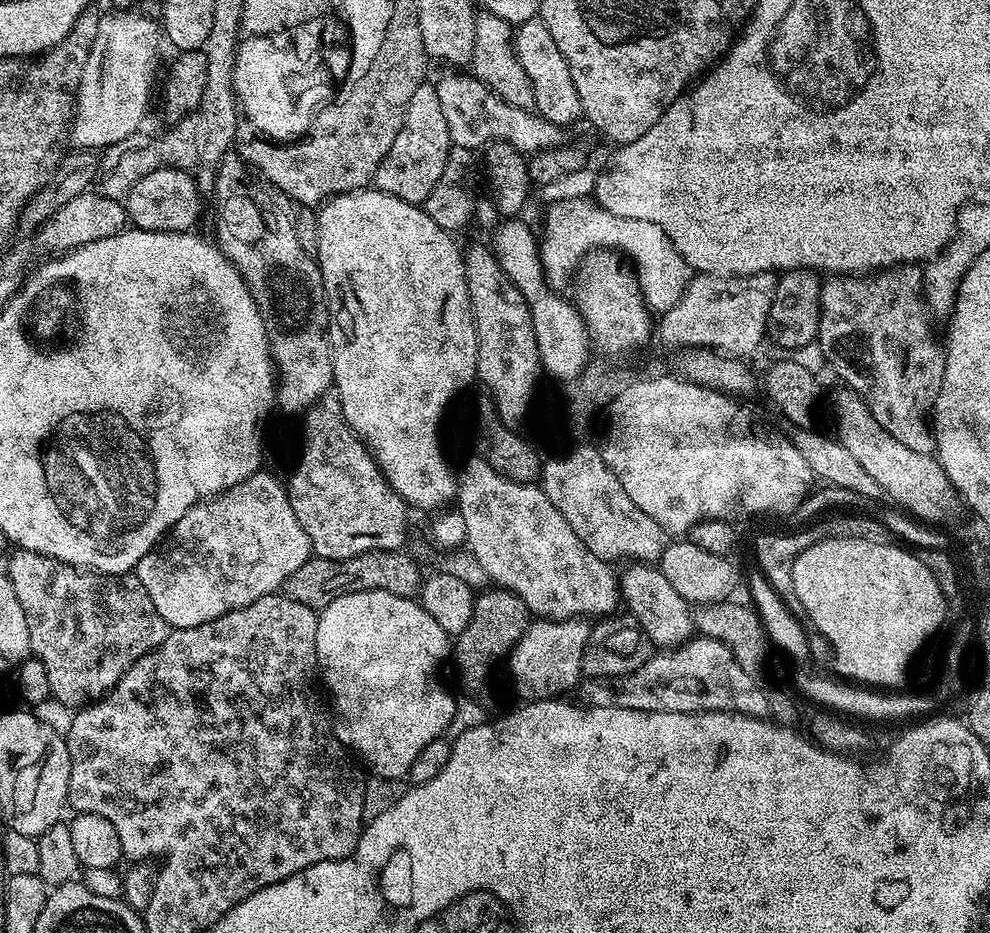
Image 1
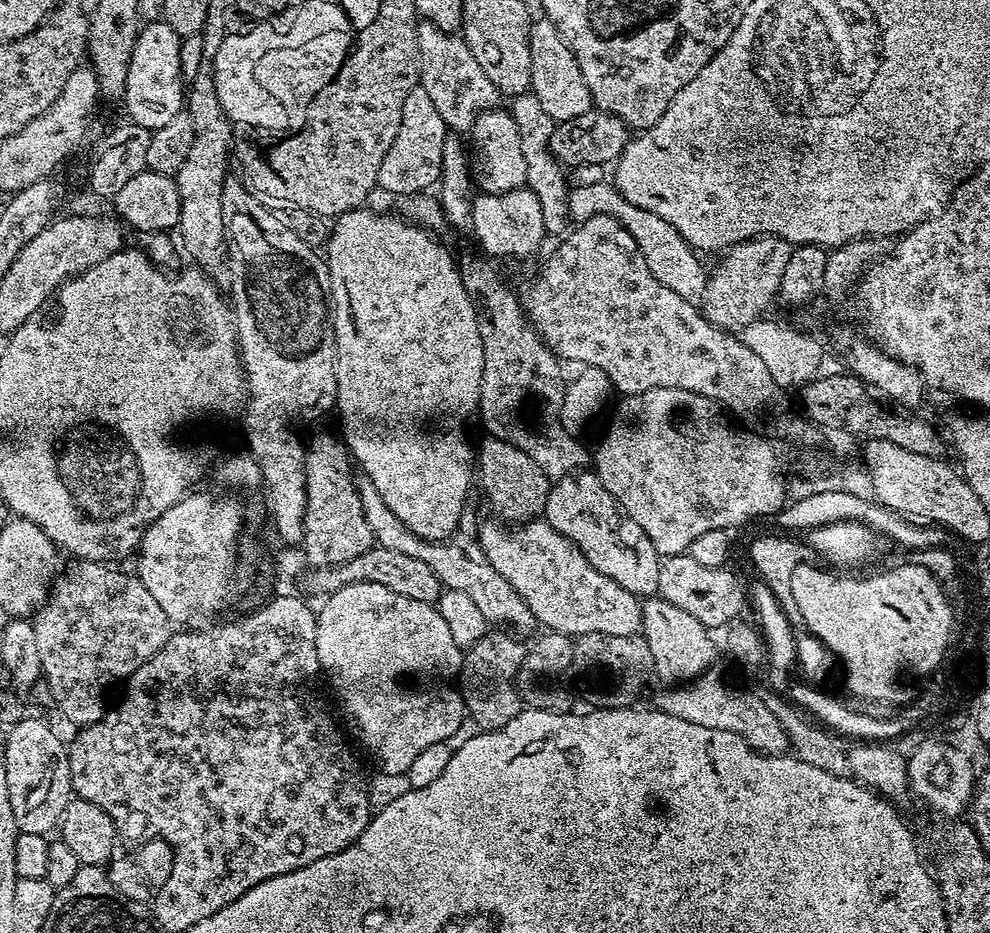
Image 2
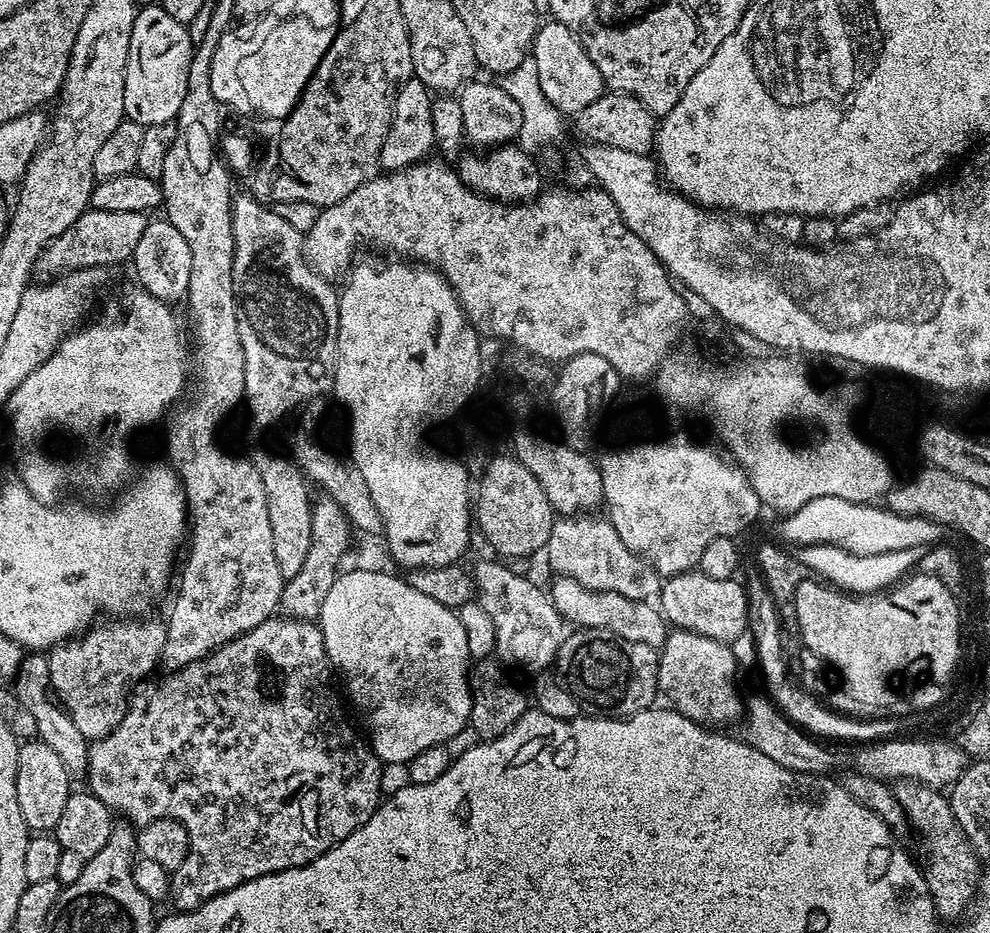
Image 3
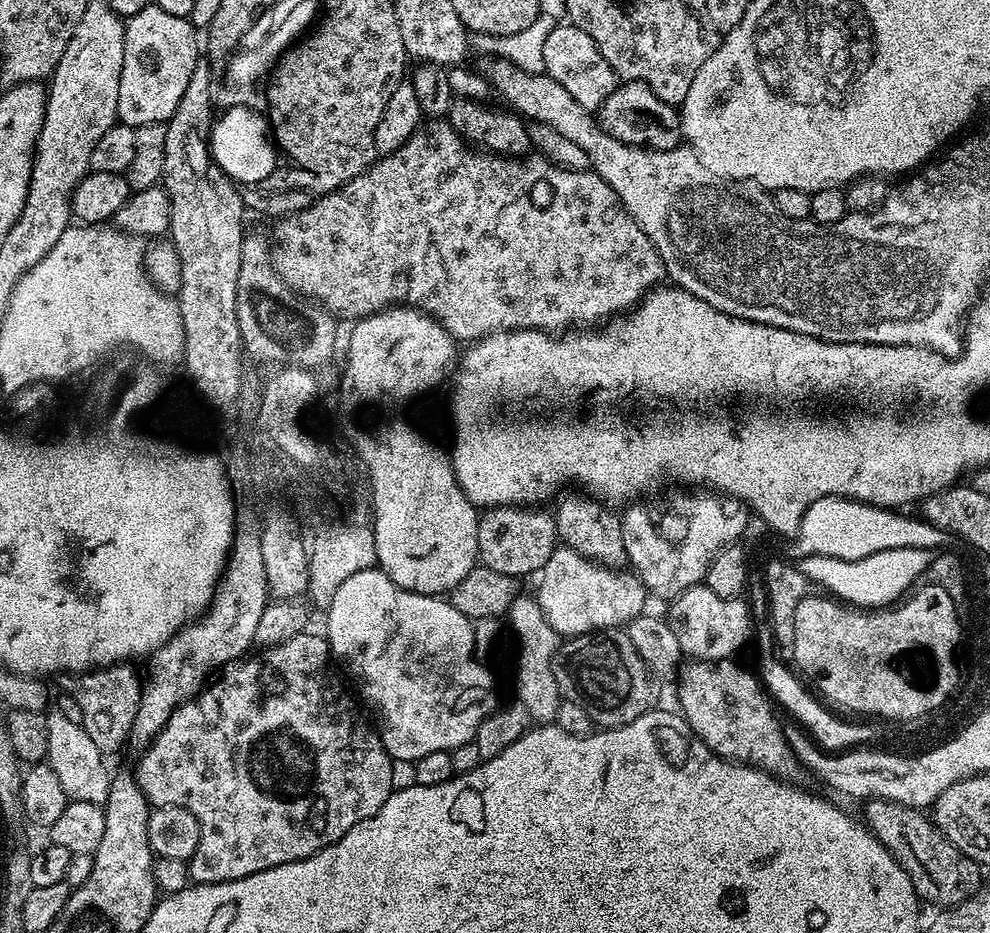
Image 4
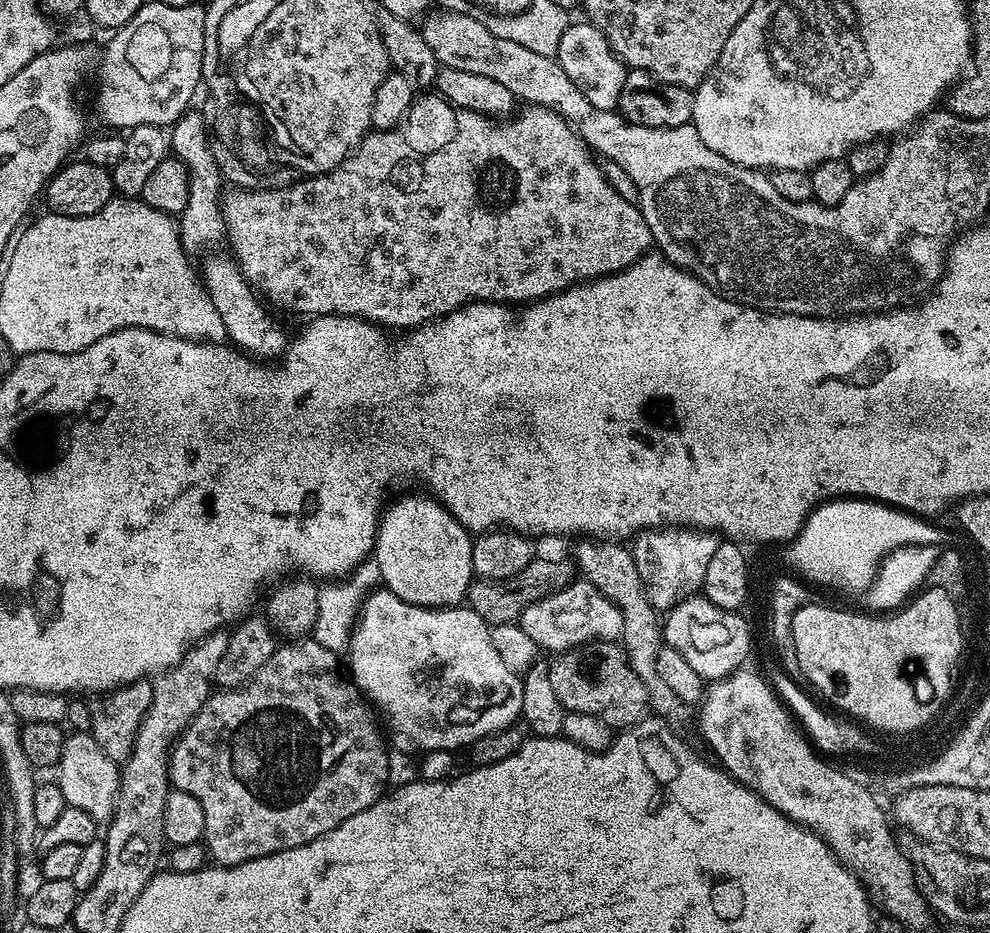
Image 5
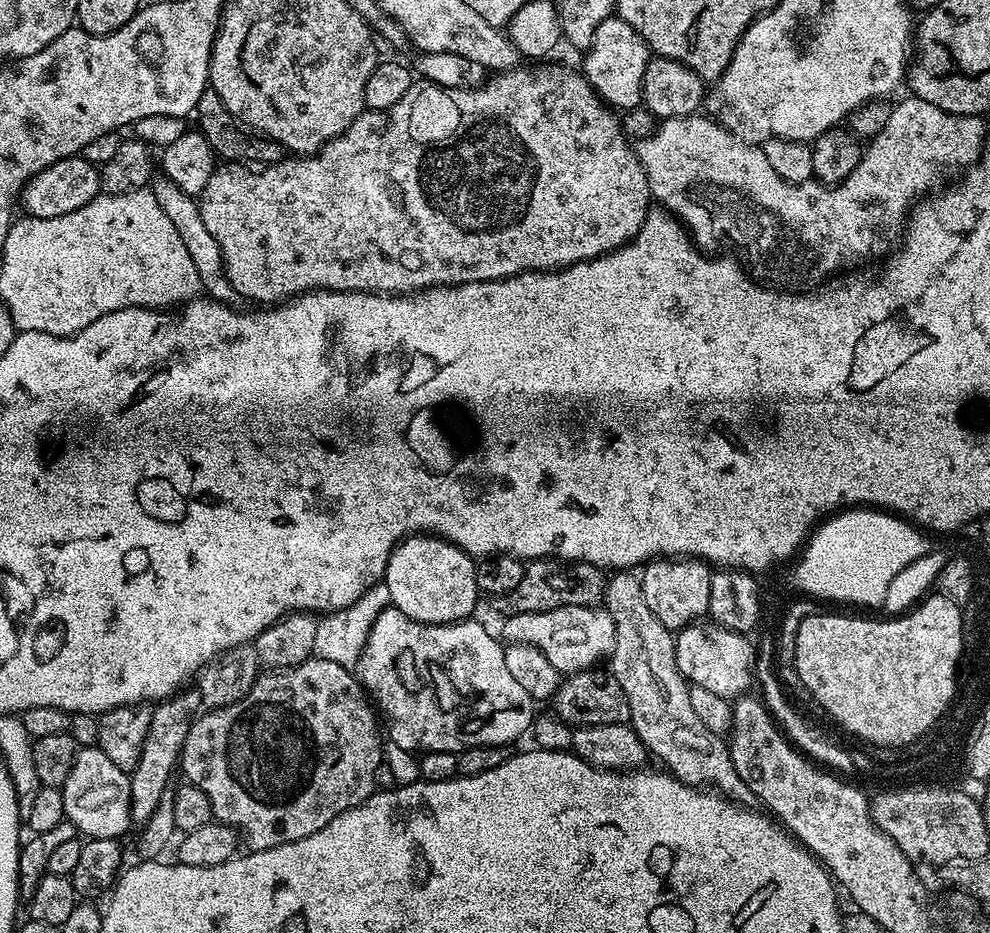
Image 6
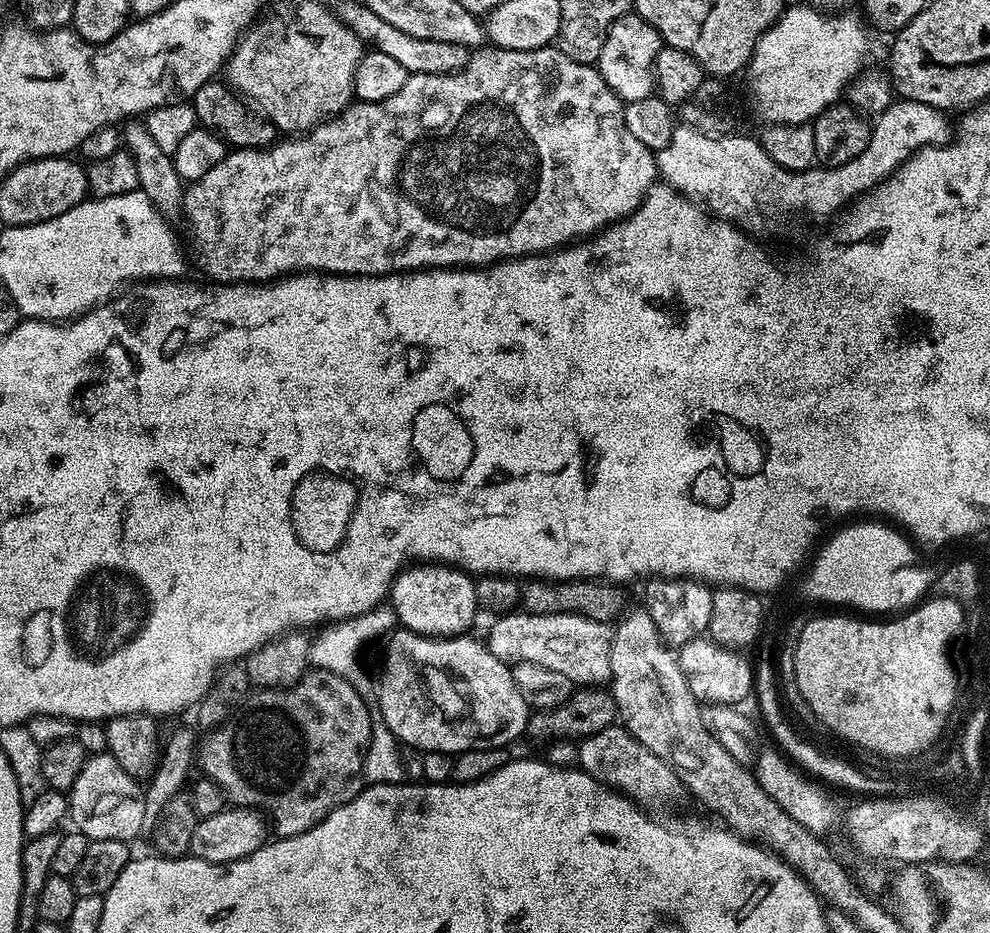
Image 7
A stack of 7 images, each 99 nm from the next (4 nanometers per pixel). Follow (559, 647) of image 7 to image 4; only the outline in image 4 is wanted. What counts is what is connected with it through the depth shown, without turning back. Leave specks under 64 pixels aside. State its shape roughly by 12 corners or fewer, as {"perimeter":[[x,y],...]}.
{"perimeter":[[567,546],[534,598],[564,638],[619,629],[648,589]]}

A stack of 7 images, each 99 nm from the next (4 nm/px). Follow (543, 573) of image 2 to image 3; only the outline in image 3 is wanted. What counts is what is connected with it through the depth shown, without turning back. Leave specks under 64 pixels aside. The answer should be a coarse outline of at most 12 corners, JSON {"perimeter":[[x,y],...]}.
{"perimeter":[[556,576],[552,605],[577,629],[660,650],[670,625],[655,603]]}

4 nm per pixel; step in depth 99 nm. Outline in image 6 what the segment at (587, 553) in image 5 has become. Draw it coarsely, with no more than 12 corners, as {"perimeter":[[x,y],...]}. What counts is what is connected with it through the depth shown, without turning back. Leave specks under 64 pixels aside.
{"perimeter":[[632,570],[608,576],[612,677],[653,757],[689,786],[756,796],[706,730],[673,629]]}

